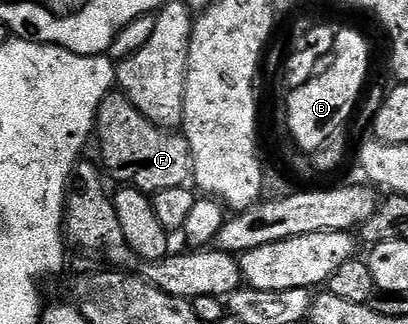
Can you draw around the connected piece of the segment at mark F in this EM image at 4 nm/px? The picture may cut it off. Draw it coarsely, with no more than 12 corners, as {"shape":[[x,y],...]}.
{"shape":[[110,94],[95,125],[118,185],[156,194],[190,183],[184,135]]}

